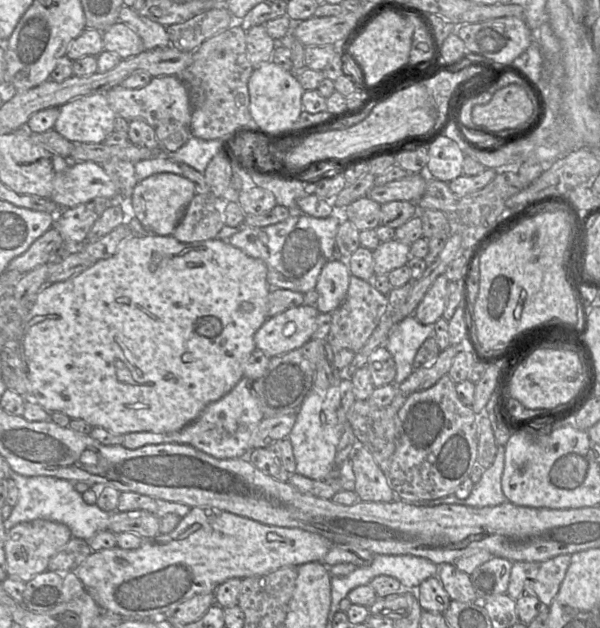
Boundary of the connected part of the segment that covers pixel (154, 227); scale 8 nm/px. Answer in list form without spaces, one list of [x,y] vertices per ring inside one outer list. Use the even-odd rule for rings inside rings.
[[[174,173],[153,174],[137,183],[130,202],[123,202],[126,206],[126,217],[136,217],[143,227],[152,234],[168,236],[173,233],[184,216],[195,194],[194,184],[183,175]],[[129,203],[131,205],[128,205]]]

